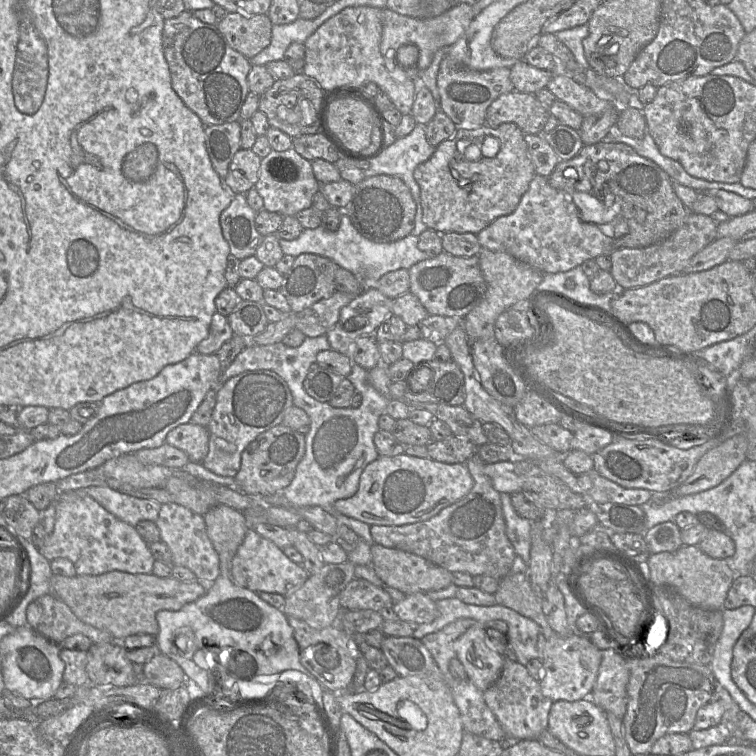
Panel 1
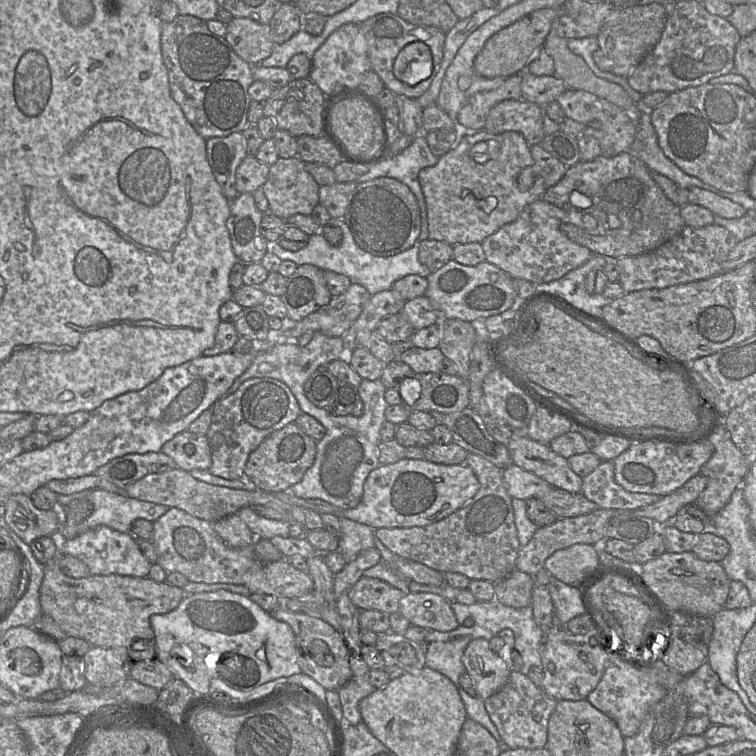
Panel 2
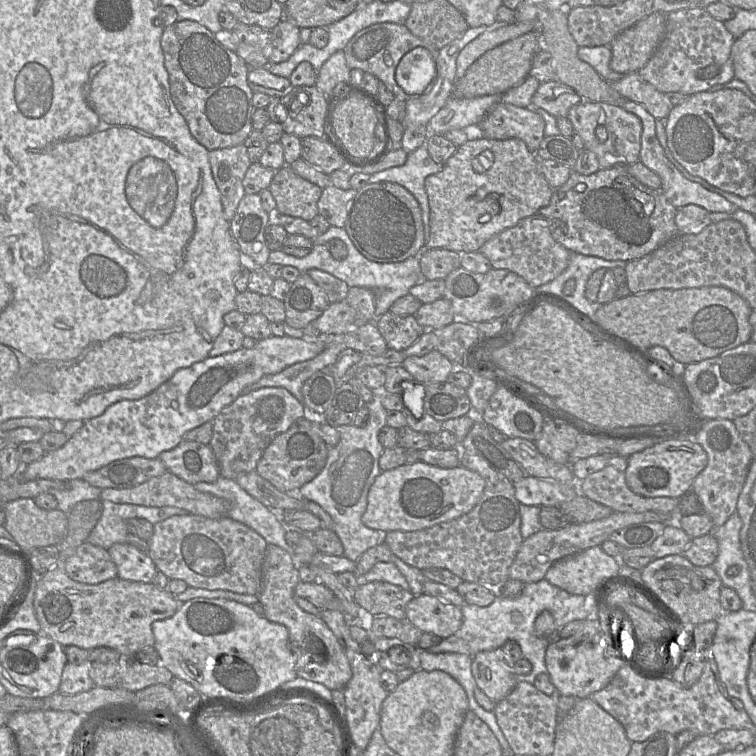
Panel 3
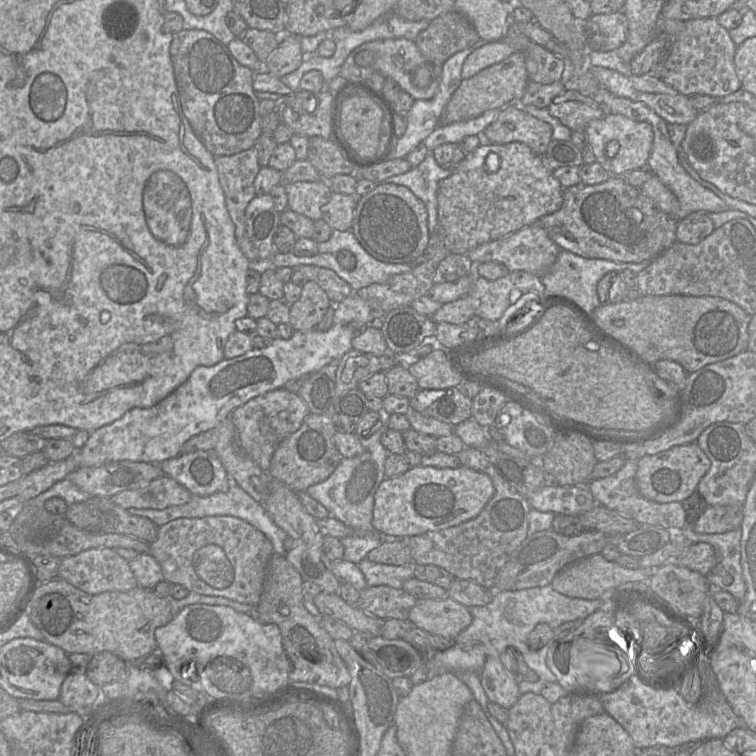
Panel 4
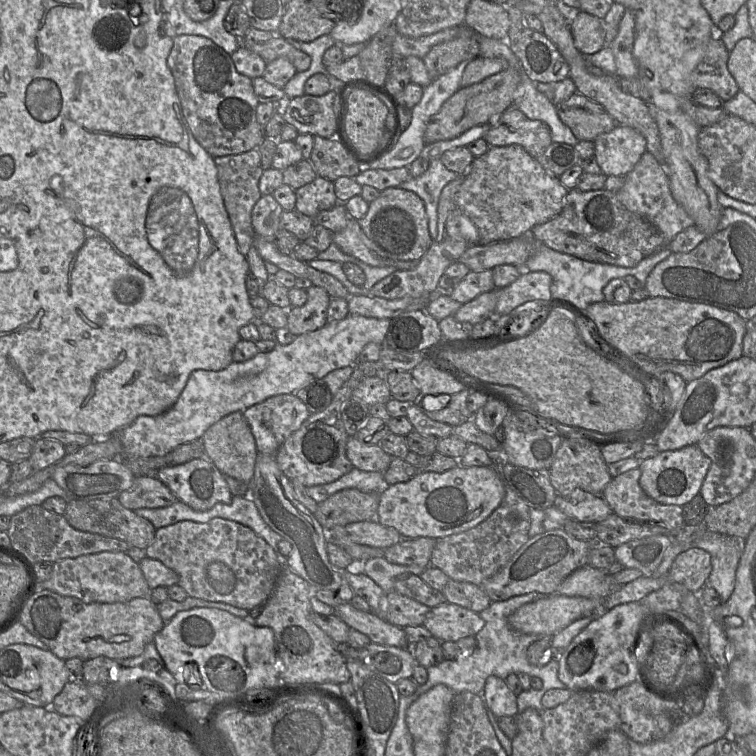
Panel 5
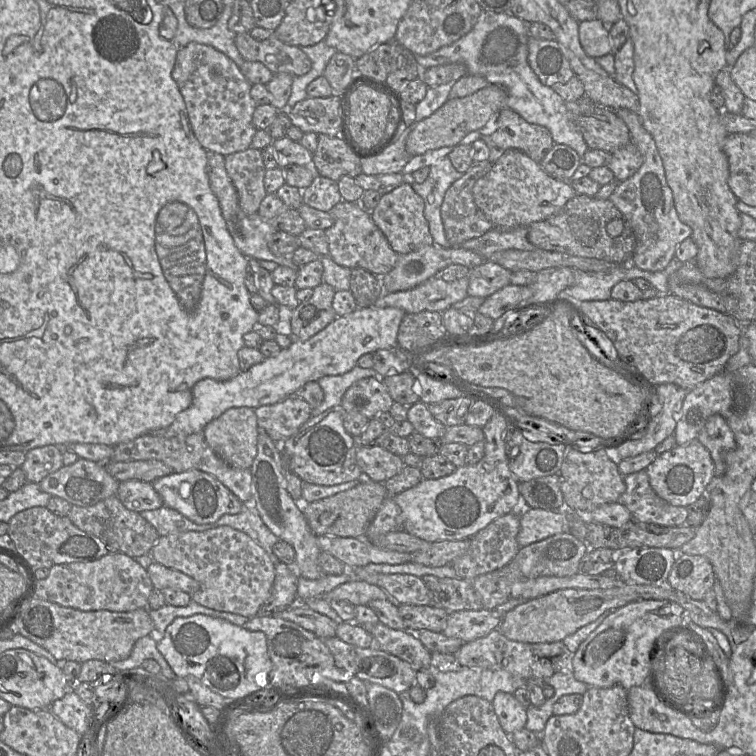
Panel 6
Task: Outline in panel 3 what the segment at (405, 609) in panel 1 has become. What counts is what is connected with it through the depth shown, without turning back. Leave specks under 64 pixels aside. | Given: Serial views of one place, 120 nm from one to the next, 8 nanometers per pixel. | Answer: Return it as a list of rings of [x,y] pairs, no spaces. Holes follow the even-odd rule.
[[[420,594],[406,605],[406,620],[422,632],[445,639],[460,629],[463,615],[459,606],[435,596]]]

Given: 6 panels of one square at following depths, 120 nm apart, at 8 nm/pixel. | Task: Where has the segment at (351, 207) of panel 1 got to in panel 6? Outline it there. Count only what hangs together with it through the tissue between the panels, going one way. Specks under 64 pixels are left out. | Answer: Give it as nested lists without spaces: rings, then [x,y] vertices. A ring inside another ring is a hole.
[[[405,180],[391,192],[382,195],[380,202],[370,214],[391,248],[398,255],[405,255],[434,244],[428,222],[424,216],[424,200],[413,190],[409,180]]]

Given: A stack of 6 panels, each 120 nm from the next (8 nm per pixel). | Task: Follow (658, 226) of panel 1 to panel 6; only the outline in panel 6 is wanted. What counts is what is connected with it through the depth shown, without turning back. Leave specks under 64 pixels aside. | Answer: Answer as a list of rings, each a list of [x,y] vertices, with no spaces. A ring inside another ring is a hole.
[[[576,194],[554,216],[534,222],[527,228],[529,242],[539,249],[595,258],[616,264],[632,263],[636,246],[635,234],[623,214],[610,199]],[[616,218],[624,219],[624,230],[618,237],[611,237],[607,232],[607,225],[616,221]]]

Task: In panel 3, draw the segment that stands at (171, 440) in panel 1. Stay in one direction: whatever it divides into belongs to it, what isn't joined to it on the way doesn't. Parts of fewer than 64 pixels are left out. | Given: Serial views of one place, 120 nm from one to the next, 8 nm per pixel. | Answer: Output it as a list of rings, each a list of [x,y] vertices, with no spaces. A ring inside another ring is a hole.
[[[183,439],[175,448],[162,452],[157,458],[164,463],[167,471],[192,485],[197,482],[212,483],[220,477],[217,460],[209,445]]]

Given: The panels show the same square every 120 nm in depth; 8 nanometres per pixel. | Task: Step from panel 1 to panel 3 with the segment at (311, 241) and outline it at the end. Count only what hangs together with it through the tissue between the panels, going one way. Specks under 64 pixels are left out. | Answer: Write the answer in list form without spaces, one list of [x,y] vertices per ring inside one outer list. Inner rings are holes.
[[[330,226],[325,233],[317,236],[312,250],[304,257],[297,258],[284,253],[282,250],[273,250],[269,254],[268,261],[282,266],[290,265],[296,267],[301,273],[306,273],[314,268],[320,269],[344,281],[349,287],[364,287],[372,290],[376,294],[375,318],[387,313],[398,298],[409,293],[410,288],[427,280],[420,269],[418,255],[395,263],[371,261],[358,251],[344,227]],[[334,238],[342,240],[346,245],[348,253],[344,260],[334,259],[325,245]]]

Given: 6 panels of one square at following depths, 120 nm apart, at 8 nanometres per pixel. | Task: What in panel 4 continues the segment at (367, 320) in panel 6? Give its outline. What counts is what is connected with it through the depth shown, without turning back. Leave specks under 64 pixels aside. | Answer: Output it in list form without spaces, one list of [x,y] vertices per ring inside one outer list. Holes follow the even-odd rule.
[[[336,324],[326,331],[317,329],[294,331],[289,339],[276,338],[267,347],[253,348],[239,357],[222,359],[212,366],[196,367],[184,383],[158,404],[149,408],[131,409],[114,422],[92,432],[87,432],[84,445],[75,451],[76,468],[96,467],[109,462],[122,461],[160,464],[164,460],[174,458],[180,454],[180,449],[187,440],[200,433],[213,430],[228,418],[233,410],[249,400],[283,388],[287,382],[319,372],[332,361],[339,360],[352,349],[352,339],[358,330],[360,329],[355,329],[352,326]]]

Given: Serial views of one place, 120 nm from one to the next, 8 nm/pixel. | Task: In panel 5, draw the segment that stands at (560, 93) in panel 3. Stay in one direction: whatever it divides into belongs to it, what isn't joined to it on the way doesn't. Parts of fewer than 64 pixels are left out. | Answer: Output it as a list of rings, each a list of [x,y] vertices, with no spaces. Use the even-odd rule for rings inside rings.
[[[579,92],[556,105],[561,121],[579,141],[595,141],[601,134],[610,132],[618,124],[606,109]]]

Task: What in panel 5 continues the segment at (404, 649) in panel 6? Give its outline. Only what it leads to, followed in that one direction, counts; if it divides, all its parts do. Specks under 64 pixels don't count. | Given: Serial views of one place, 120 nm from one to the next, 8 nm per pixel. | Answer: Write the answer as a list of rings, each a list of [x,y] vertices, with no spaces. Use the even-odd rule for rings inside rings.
[[[344,602],[334,608],[334,613],[349,628],[368,636],[371,643],[399,648],[409,645],[402,627],[390,624],[372,611],[361,611]]]

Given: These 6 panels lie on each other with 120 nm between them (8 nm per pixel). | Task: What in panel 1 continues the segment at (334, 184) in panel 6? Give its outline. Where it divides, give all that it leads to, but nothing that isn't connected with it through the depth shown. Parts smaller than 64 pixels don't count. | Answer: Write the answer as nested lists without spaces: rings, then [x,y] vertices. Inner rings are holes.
[[[292,147],[285,151],[272,150],[261,159],[259,178],[254,188],[263,199],[264,209],[281,216],[295,216],[298,212],[312,207],[312,199],[320,190],[311,161],[303,158]]]

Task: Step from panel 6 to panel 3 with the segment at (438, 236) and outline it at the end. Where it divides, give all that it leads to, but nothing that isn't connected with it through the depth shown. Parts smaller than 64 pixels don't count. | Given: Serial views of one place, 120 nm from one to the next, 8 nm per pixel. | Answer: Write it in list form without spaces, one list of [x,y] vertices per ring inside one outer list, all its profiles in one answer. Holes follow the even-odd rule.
[[[426,145],[408,153],[404,165],[392,167],[369,175],[370,182],[390,181],[398,183],[409,190],[417,199],[422,210],[424,243],[430,239],[430,208],[425,190],[425,179],[440,172],[443,165],[436,163],[430,156]]]

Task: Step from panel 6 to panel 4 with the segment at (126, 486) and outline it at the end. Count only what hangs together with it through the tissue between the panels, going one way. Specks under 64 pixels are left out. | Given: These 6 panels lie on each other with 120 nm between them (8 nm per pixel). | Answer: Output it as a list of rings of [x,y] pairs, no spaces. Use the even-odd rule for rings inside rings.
[[[162,475],[144,487],[119,492],[109,499],[123,508],[163,510],[180,506],[190,500],[191,494],[175,480]]]

